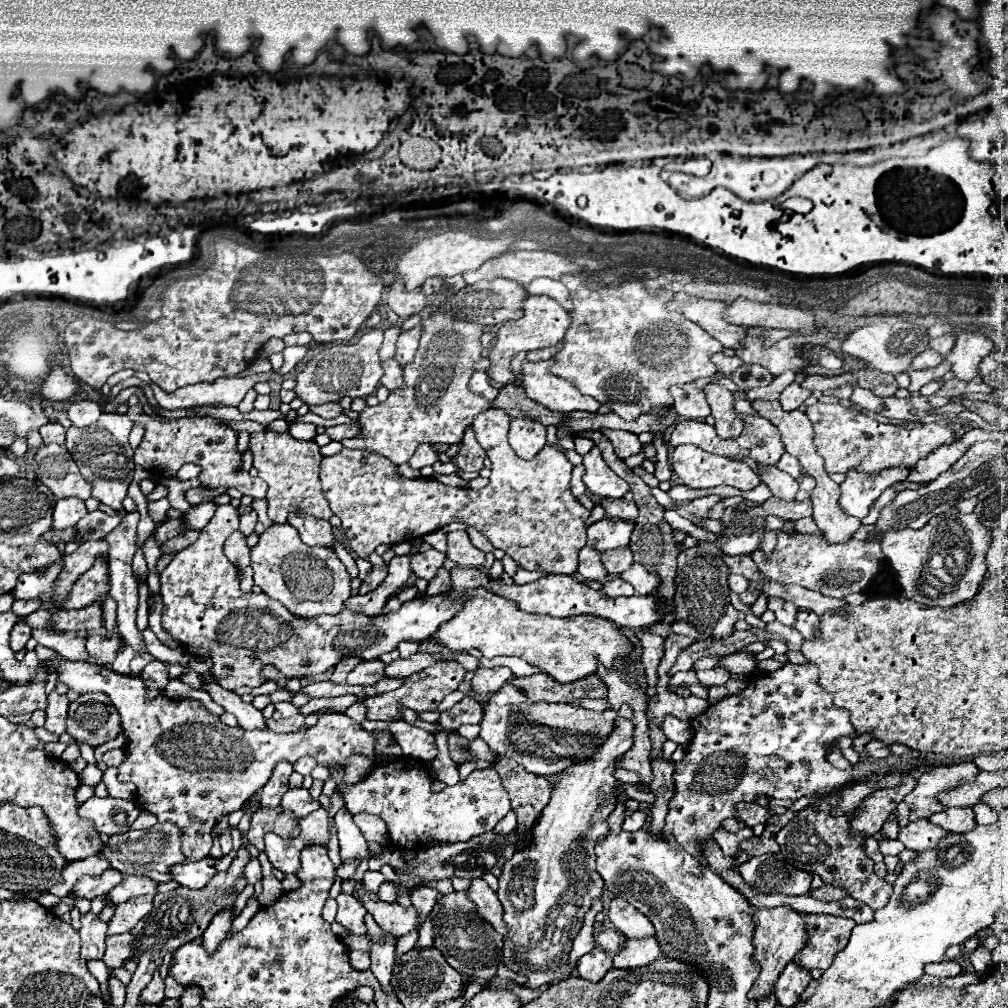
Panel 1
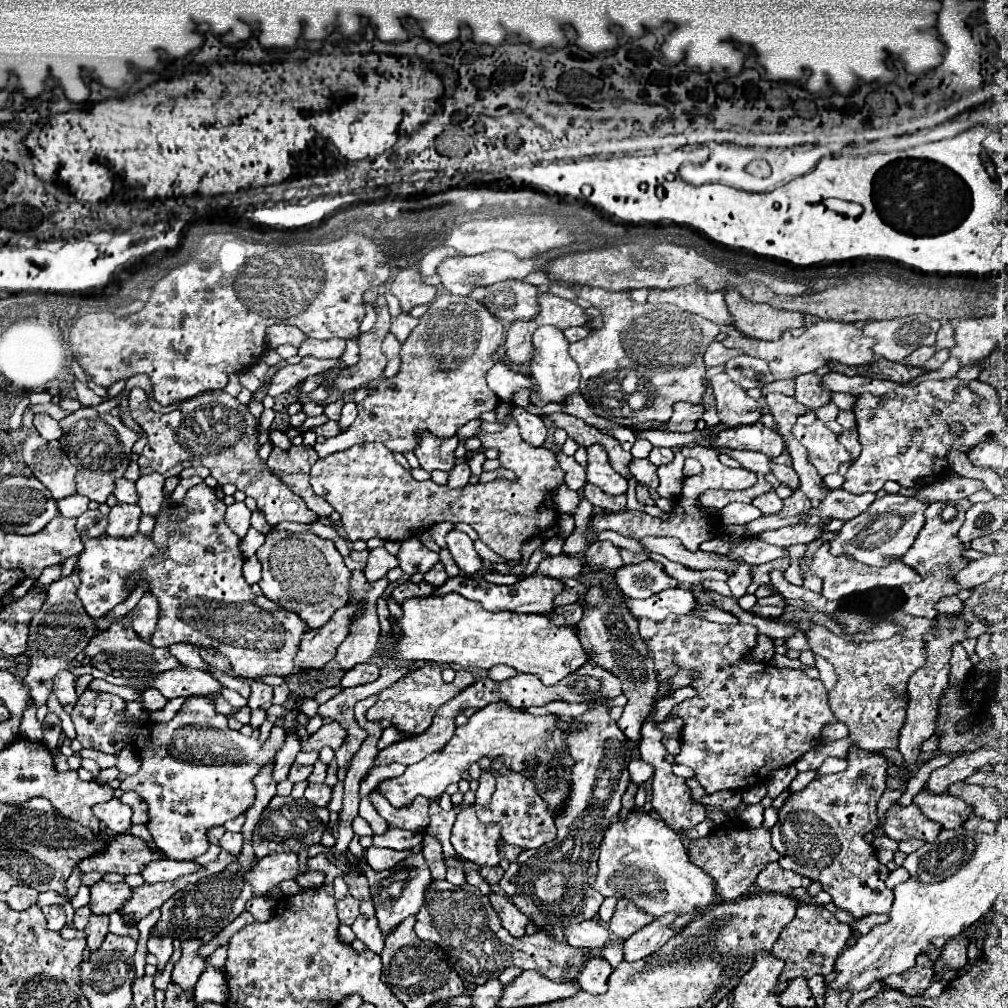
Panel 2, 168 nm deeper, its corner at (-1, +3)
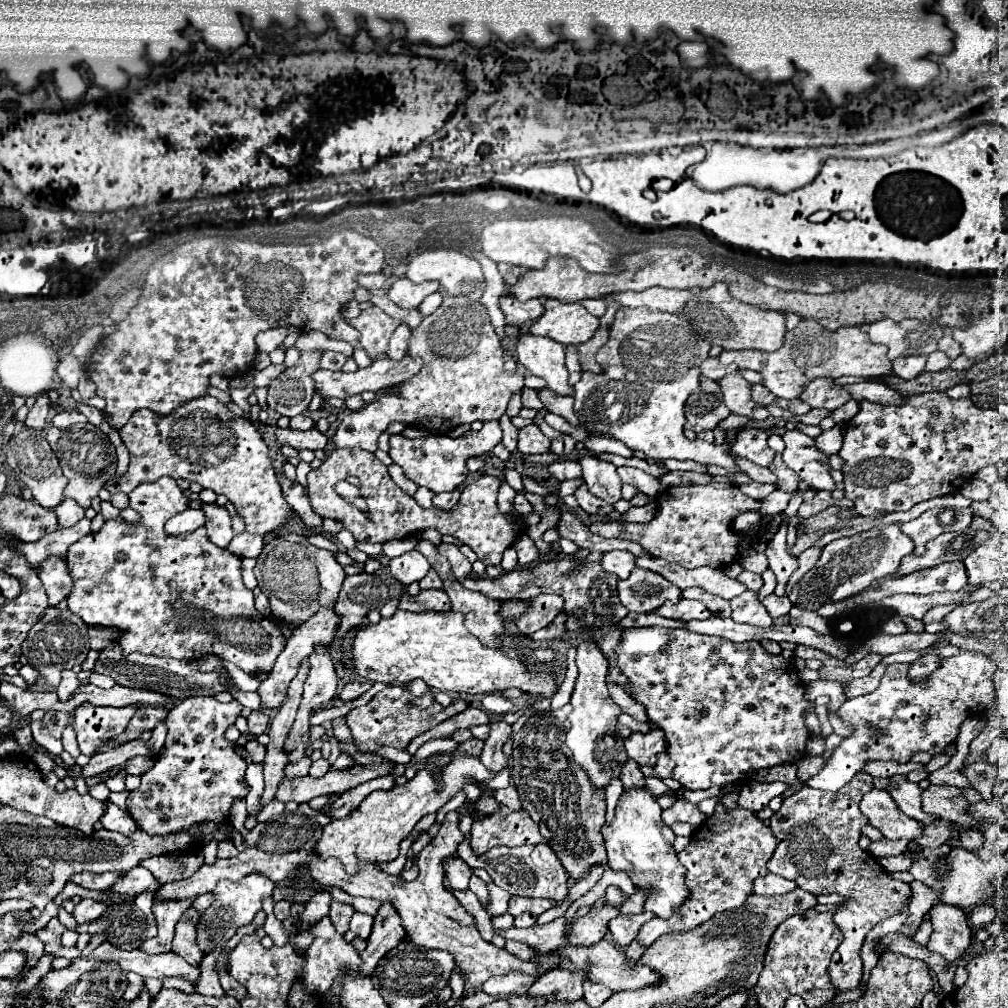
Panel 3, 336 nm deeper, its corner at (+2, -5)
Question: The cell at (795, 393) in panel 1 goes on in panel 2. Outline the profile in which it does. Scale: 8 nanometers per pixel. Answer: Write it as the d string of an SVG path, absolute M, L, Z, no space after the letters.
M798 375L794 399L808 409L818 409L830 403L830 389L822 387L822 377L818 375Z

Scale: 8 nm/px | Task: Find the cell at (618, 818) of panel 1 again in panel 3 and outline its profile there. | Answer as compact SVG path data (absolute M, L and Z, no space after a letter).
M628 758L620 777L624 790L630 788L639 788L645 786L644 775L640 770L640 766L633 759Z

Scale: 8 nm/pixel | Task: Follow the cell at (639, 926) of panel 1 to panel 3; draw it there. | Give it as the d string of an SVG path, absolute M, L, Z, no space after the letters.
M639 913L639 915L617 915L609 921L609 931L617 947L627 947L639 933L641 925L653 919L653 913Z

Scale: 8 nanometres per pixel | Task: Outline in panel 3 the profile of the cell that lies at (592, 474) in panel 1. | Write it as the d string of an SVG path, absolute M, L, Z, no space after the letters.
M593 455L581 457L579 463L583 469L583 479L595 497L611 505L621 499L621 481L617 475L617 467L613 463L601 461Z

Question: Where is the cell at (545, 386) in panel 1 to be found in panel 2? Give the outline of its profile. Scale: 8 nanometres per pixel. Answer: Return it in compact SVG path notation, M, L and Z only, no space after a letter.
M550 325L538 327L532 337L532 345L534 345L534 357L530 361L530 375L534 379L534 393L532 395L540 397L542 405L546 405L546 403L560 403L560 401L564 401L566 395L576 393L580 373L578 373L578 365L568 355L570 343L566 341L564 333L558 327L550 327Z

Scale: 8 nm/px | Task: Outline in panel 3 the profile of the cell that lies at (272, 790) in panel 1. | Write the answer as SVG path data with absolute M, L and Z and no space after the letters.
M321 645L315 647L315 653L309 655L309 663L311 663L311 671L305 681L303 699L301 699L295 723L285 739L285 755L289 755L303 741L305 733L309 731L311 711L329 703L331 697L335 697L337 675L333 669L329 647L321 647Z

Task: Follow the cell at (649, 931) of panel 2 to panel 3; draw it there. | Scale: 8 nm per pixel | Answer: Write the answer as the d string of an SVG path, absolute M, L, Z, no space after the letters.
M717 803L713 817L699 825L693 833L691 843L679 853L681 865L687 867L687 885L691 887L691 901L675 909L671 919L651 919L647 921L639 935L637 943L649 947L661 935L667 933L685 933L693 927L705 923L719 911L737 909L753 893L753 881L767 875L767 861L773 855L777 841L771 829L755 817L751 809L733 809L727 811Z

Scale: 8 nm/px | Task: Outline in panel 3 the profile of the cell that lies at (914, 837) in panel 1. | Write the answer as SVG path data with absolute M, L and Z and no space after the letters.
M873 789L861 803L861 811L867 815L869 823L883 833L885 839L907 839L915 841L923 835L923 825L911 817L903 817L893 797L885 789Z

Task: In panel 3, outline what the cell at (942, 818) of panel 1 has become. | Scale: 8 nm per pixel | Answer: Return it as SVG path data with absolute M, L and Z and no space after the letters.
M893 775L891 777L891 785L887 789L891 793L891 797L895 799L897 807L913 817L915 821L919 821L921 825L933 825L937 821L935 815L929 815L923 811L923 805L921 805L921 795L923 795L923 789L917 785L917 783L911 783L905 779L905 775Z

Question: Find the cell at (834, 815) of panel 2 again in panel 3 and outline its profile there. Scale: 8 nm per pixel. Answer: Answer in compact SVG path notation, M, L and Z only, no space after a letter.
M859 771L843 789L835 793L805 785L801 791L785 799L781 809L771 817L771 831L777 839L777 849L767 869L773 875L793 879L801 889L815 896L839 893L845 897L845 903L833 913L833 921L843 931L845 939L833 953L827 969L835 993L857 989L863 971L859 951L867 933L885 917L899 913L909 895L909 885L895 881L879 865L879 861L857 843L861 837L861 827L869 823L859 809L859 801L865 793L875 789L873 781L873 775Z

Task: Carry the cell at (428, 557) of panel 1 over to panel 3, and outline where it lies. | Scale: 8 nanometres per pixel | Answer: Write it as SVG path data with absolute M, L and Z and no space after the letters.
M407 551L395 559L391 559L389 563L389 571L391 575L403 583L403 585L409 585L413 581L419 581L427 575L427 571L431 569L429 561L425 559L425 555L421 555L419 551Z

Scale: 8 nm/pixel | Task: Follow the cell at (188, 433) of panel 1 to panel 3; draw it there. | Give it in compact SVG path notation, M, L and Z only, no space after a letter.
M211 395L197 397L169 415L139 409L119 429L119 435L129 447L131 461L123 477L111 477L107 481L105 489L111 493L129 495L137 485L169 475L173 479L197 481L205 489L225 495L237 507L237 513L243 515L245 529L255 535L265 535L289 523L295 515L281 495L281 485L261 433L249 419L237 417L225 403Z

